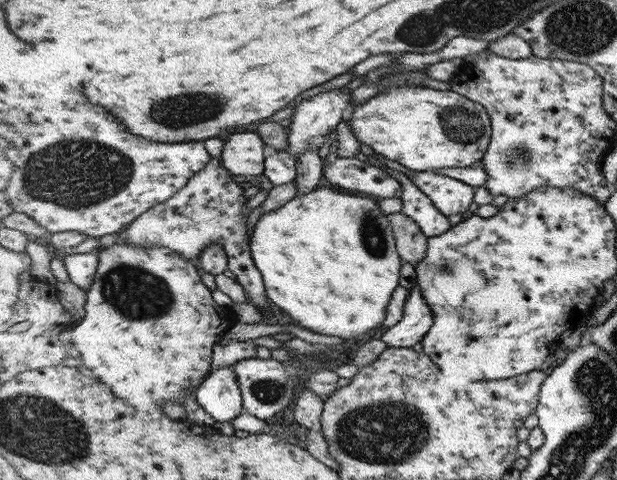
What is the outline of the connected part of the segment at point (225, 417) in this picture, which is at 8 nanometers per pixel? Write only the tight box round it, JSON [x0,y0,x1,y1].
[198,366,244,422]

